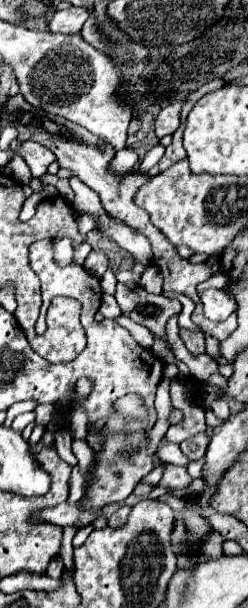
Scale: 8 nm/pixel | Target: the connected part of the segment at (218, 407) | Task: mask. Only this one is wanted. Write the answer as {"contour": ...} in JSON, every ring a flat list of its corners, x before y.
{"contour":[[226,398,215,400,211,405,211,410,220,419,225,420,229,417,230,409]]}

